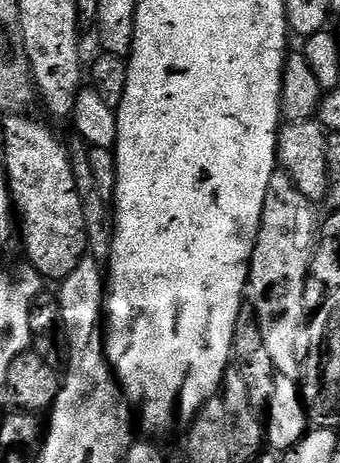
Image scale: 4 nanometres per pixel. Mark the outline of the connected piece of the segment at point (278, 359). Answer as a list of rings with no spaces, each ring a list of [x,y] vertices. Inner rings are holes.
[[[278,169],[274,171],[271,177],[271,185],[267,185],[267,197],[263,201],[263,217],[259,225],[259,233],[257,239],[253,242],[253,255],[249,258],[249,281],[247,284],[247,299],[251,304],[252,310],[257,316],[257,324],[263,333],[263,345],[267,345],[267,354],[271,356],[271,361],[275,365],[278,375],[286,375],[292,379],[297,379],[299,375],[299,361],[304,361],[309,358],[309,325],[311,322],[311,312],[307,309],[305,304],[305,282],[309,276],[309,266],[313,260],[313,253],[315,250],[315,238],[313,234],[317,231],[317,215],[313,212],[315,207],[314,200],[303,197],[303,193],[299,193],[299,189],[295,185],[295,181],[291,181],[291,177],[286,175],[284,171]]]

